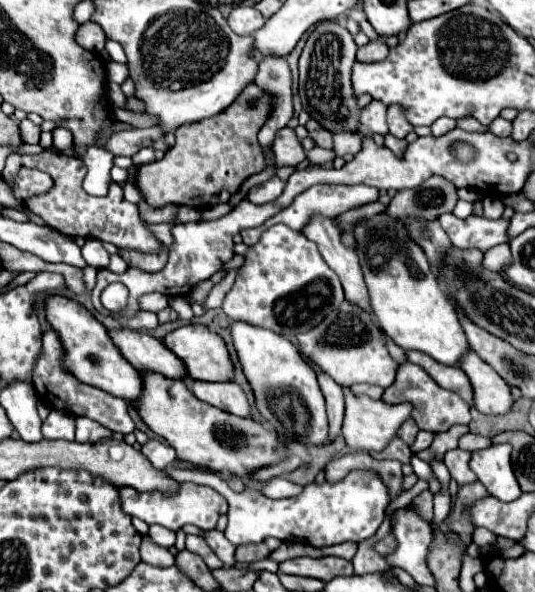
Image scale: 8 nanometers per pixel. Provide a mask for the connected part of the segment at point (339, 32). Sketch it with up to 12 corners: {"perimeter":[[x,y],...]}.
{"perimeter":[[321,22],[299,58],[303,108],[329,132],[355,130],[357,44]]}

